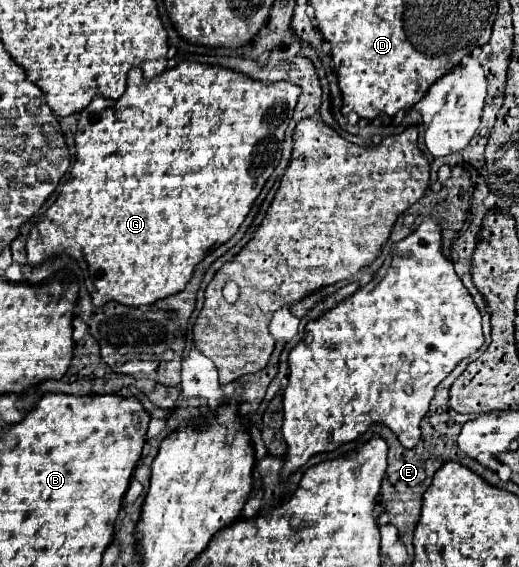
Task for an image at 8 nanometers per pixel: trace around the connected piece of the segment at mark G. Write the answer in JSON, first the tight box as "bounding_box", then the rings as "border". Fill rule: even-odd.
{"bounding_box":[28,61,300,307],"border":[[[182,61],[150,81],[144,81],[139,67],[132,67],[120,99],[98,95],[80,111],[76,161],[56,201],[30,231],[28,263],[34,267],[60,253],[72,255],[84,269],[84,285],[96,307],[108,301],[130,307],[152,305],[182,291],[194,265],[238,231],[254,199],[278,167],[284,131],[298,97],[300,87],[294,83],[260,83],[216,65]]]}

